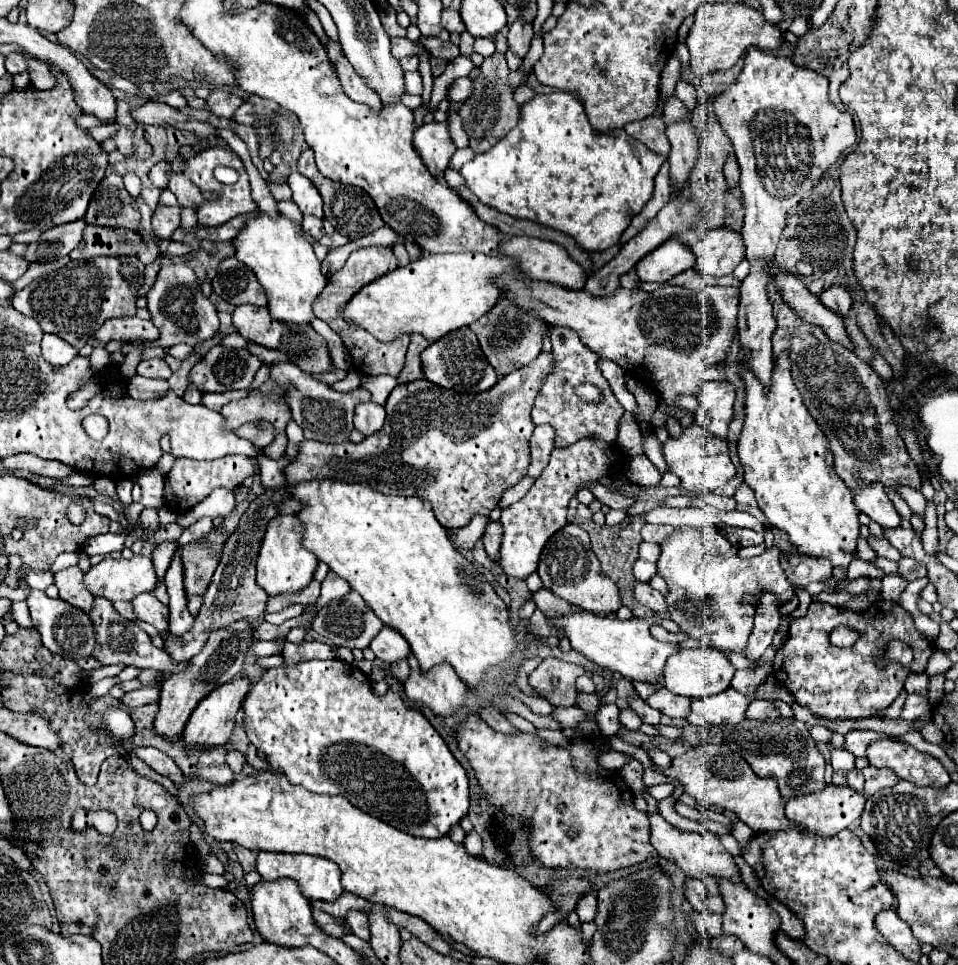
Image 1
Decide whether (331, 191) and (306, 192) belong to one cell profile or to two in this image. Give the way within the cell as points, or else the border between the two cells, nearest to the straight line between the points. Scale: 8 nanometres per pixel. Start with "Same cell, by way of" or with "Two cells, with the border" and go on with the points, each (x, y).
Two cells, with the border (298, 171), (315, 184), (315, 188), (317, 188), (323, 201), (324, 218)

